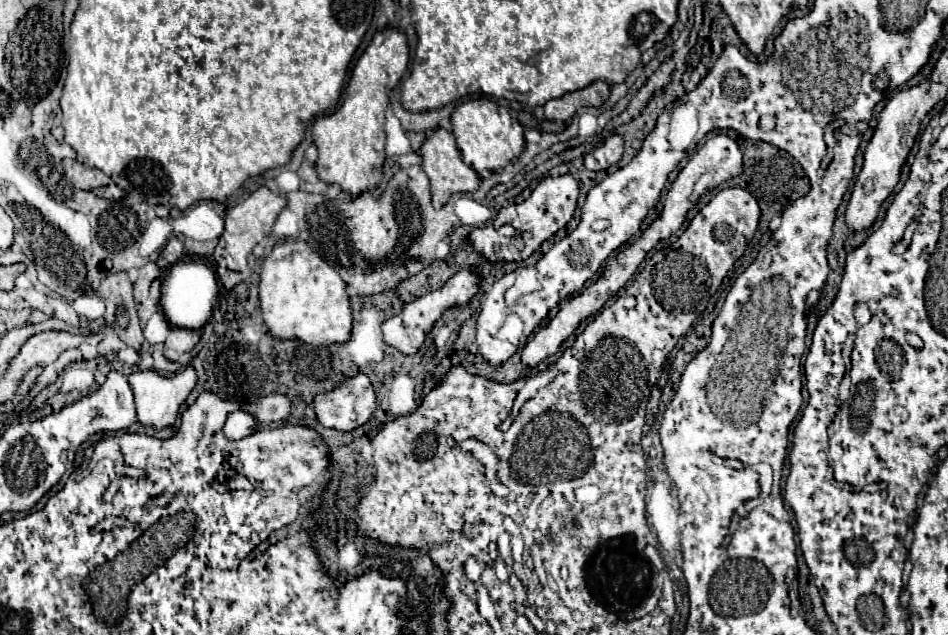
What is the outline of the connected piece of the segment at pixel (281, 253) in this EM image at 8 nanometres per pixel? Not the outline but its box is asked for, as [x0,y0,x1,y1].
[260,241,352,345]

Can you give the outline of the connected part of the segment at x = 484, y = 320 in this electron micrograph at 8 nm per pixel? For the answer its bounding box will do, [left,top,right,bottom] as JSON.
[476,273,516,365]

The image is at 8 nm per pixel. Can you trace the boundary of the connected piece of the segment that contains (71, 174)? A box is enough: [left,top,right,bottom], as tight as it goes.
[62,159,112,191]

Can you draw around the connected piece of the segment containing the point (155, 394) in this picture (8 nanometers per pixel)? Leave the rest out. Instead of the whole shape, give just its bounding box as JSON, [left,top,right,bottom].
[128,365,196,429]

